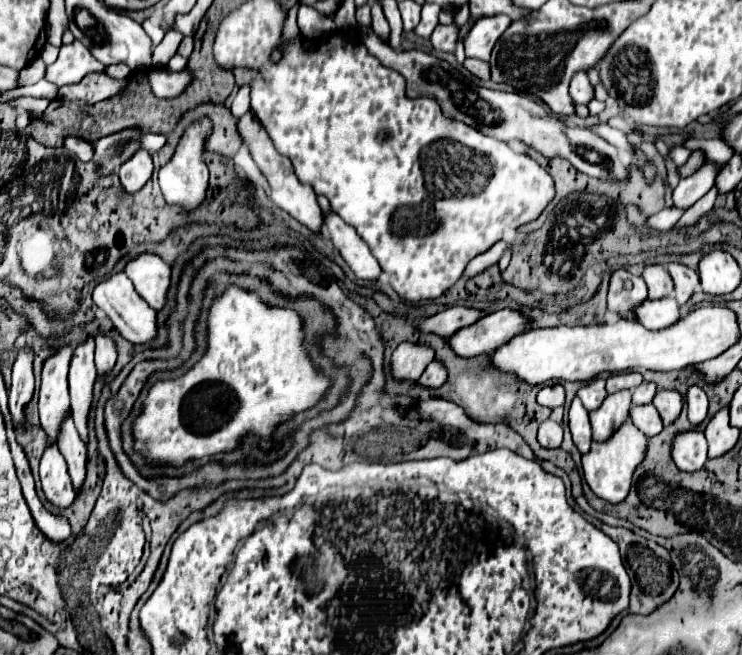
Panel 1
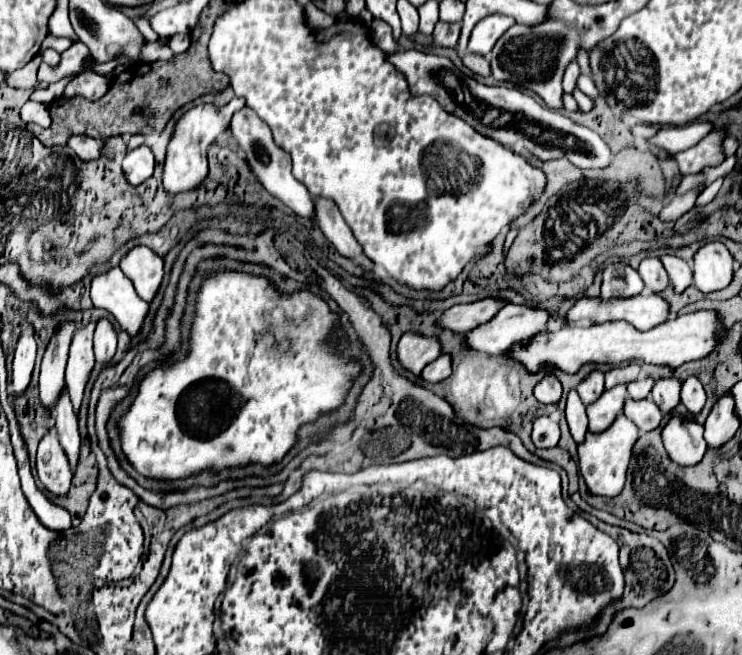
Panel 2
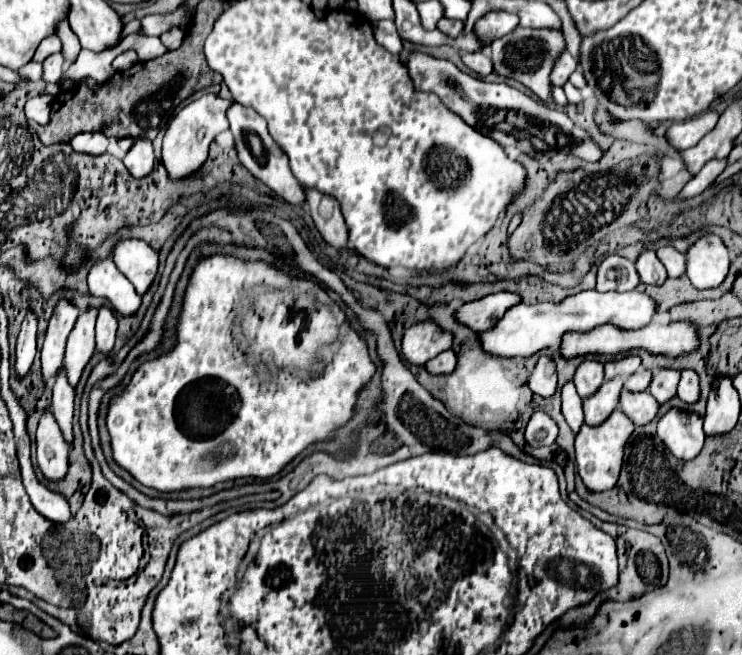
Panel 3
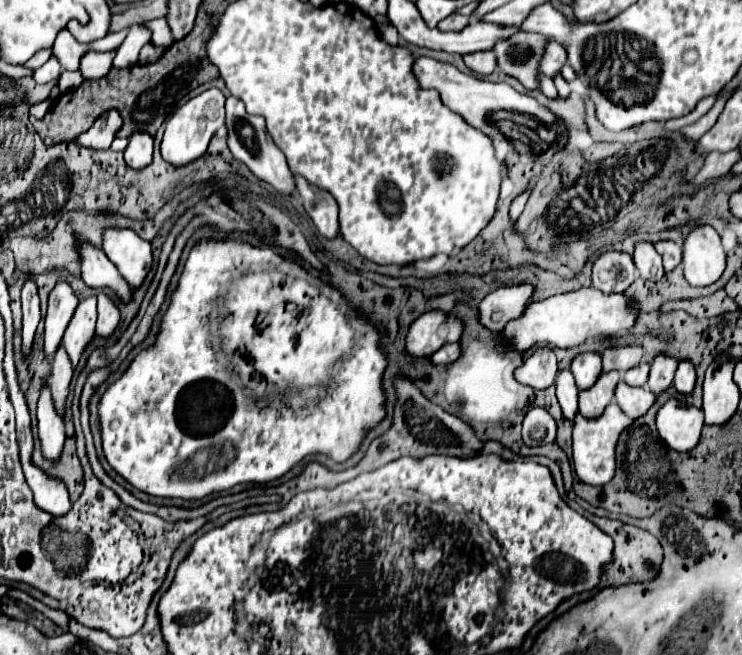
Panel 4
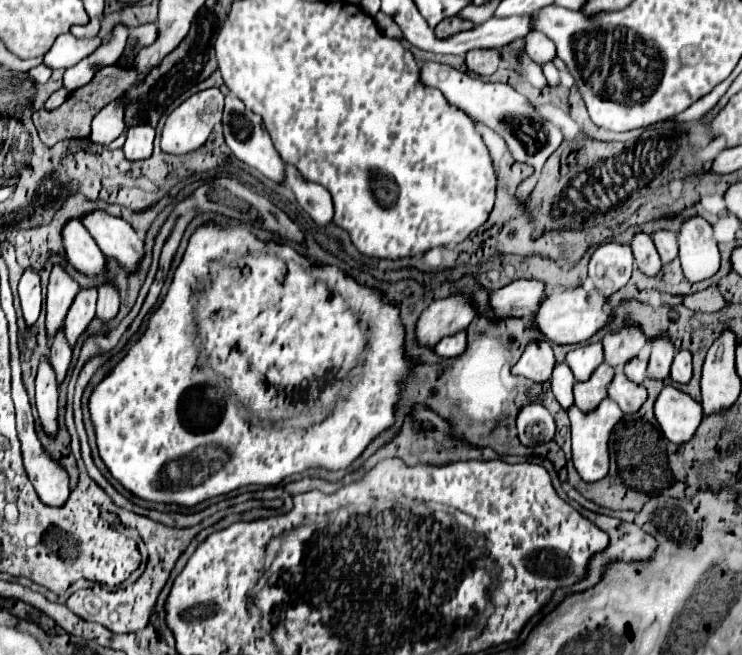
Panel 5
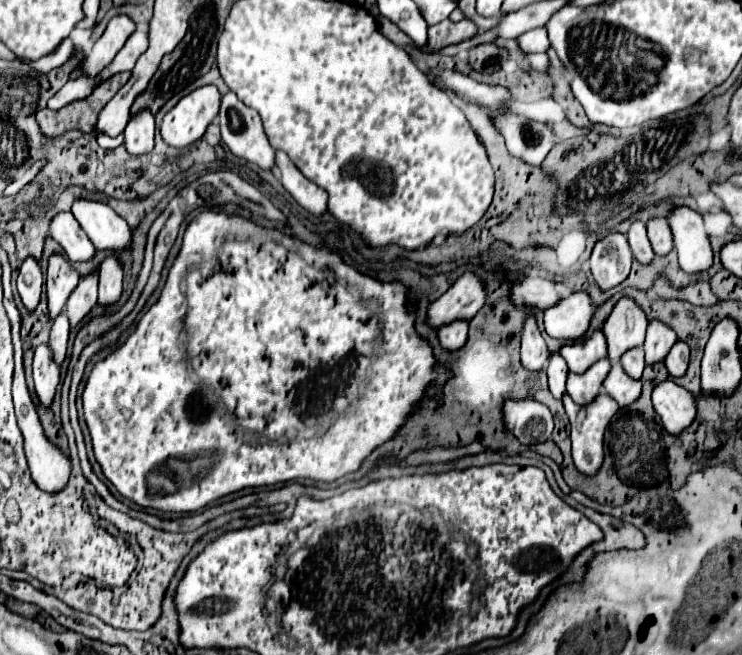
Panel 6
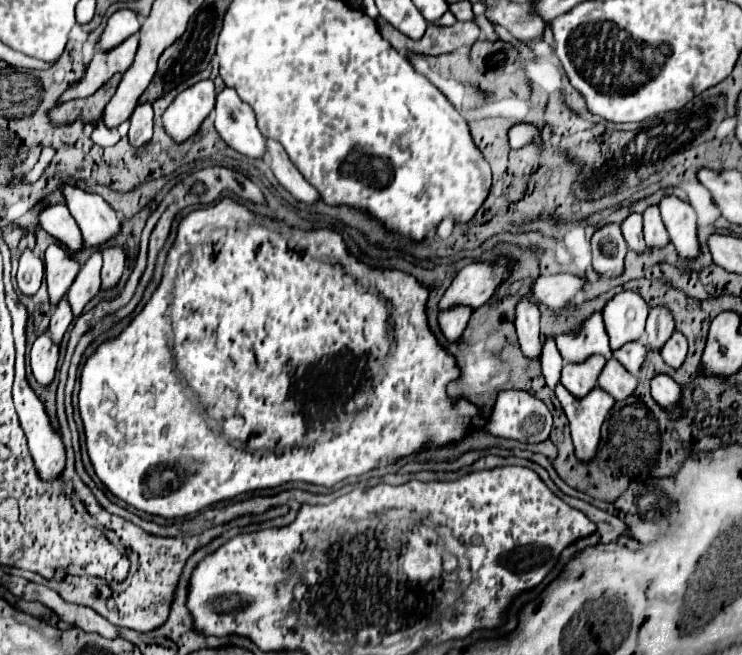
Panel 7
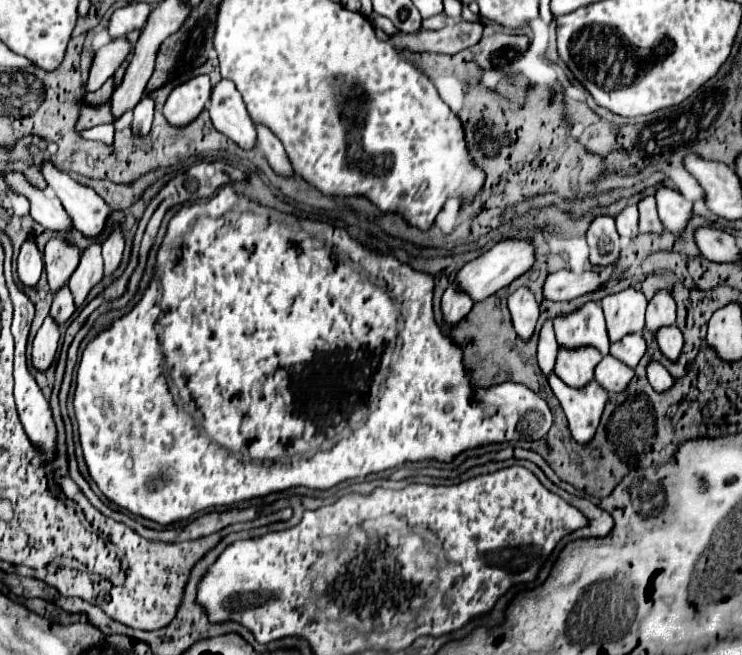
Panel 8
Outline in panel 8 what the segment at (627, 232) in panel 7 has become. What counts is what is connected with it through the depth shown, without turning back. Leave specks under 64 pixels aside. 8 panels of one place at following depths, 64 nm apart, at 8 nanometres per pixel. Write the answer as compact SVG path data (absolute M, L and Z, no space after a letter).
M636 204L626 206L620 214L616 214L616 230L620 236L636 236L638 234L638 208Z

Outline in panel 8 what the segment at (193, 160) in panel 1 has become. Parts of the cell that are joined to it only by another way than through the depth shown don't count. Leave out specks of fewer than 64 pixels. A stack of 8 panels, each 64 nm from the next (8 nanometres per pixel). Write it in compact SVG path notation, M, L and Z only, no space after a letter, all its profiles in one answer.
M194 76L192 80L186 80L184 84L178 84L166 98L164 104L164 116L166 120L180 128L190 124L208 104L210 100L210 78L208 76Z

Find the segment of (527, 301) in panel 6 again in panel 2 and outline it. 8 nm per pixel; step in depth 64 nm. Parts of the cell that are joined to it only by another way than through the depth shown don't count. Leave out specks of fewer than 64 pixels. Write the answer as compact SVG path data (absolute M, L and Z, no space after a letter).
M484 298L472 304L458 304L452 306L450 310L446 310L438 324L450 328L452 332L470 332L480 324L486 324L488 320L492 320L492 316L496 316L496 312L500 312L500 308L504 308L508 304L508 300L502 298Z

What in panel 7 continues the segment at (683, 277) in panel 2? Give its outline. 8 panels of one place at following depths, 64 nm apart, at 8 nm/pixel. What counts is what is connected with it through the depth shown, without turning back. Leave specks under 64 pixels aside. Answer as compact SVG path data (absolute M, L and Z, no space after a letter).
M648 206L642 214L644 218L644 238L650 246L666 246L668 244L668 232L664 228L664 222L660 218L658 206Z

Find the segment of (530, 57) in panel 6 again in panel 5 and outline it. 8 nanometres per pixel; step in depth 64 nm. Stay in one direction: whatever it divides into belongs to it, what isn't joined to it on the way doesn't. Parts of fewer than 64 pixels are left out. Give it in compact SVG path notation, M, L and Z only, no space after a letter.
M552 62L546 63L541 69L551 87L556 87L560 84L558 70Z

